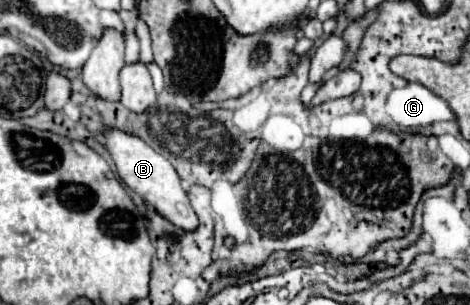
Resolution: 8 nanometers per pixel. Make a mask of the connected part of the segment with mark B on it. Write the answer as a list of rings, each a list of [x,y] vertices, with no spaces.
[[[107,127],[103,131],[103,139],[105,139],[105,149],[111,155],[121,181],[129,189],[139,193],[149,205],[153,205],[157,209],[159,215],[163,215],[173,225],[183,227],[183,229],[195,229],[197,227],[197,217],[195,217],[193,207],[189,205],[185,189],[181,187],[181,179],[175,173],[173,165],[161,153],[157,153],[153,147],[149,147],[137,135],[125,133],[125,131],[117,129],[117,127]]]

